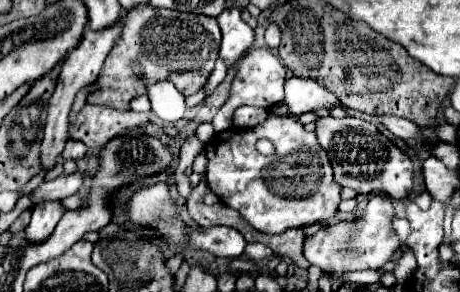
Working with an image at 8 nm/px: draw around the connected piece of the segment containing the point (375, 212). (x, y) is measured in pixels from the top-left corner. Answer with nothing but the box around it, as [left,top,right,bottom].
[303,195,401,273]

